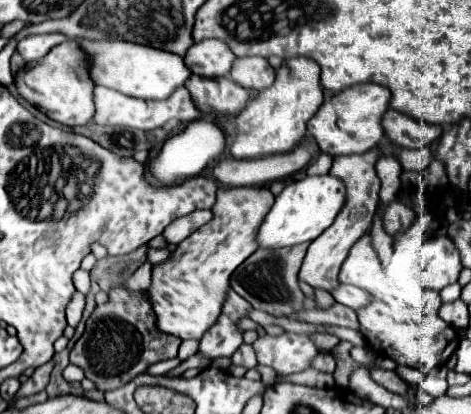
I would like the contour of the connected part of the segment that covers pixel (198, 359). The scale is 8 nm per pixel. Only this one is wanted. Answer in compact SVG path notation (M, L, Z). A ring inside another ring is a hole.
M193 354L191 358L187 358L177 370L171 370L167 376L175 376L175 374L183 374L185 370L189 370L189 368L207 368L211 364L211 360L203 360L203 356L199 356L199 354Z

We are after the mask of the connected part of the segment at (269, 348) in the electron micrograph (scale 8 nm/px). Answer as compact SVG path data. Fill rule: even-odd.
M305 334L259 336L253 344L259 364L271 366L277 374L295 374L311 367L311 360L319 353Z

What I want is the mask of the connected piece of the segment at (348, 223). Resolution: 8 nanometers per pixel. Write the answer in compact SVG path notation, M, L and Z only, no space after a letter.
M379 146L363 152L363 154L347 154L347 156L337 156L333 158L333 166L331 166L331 174L339 176L345 186L347 186L347 202L341 208L339 216L335 218L335 222L315 240L311 242L307 256L303 260L301 266L301 280L307 282L313 288L323 288L327 292L333 292L339 286L339 270L343 260L349 254L349 248L369 230L369 226L373 224L373 216L377 210L377 190L381 188L381 182L377 178L375 172L375 162L379 160L381 150Z

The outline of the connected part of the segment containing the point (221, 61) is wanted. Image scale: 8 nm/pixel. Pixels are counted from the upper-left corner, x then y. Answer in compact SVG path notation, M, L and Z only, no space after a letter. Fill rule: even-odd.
M215 38L195 42L187 50L187 56L183 58L183 62L193 74L209 76L209 78L227 76L233 66L233 60L235 60L235 54L227 48L227 44Z

